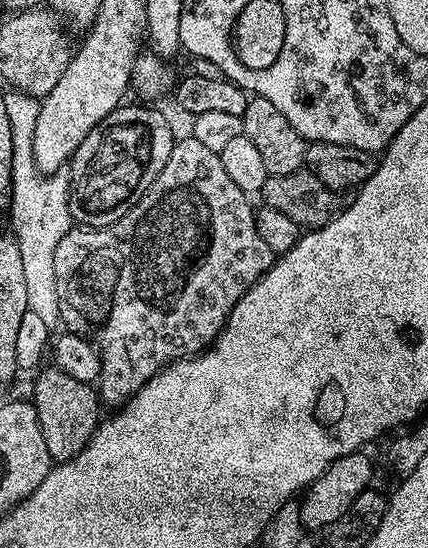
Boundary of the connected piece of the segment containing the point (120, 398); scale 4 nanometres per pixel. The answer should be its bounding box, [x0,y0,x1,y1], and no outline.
[55,138,275,406]

